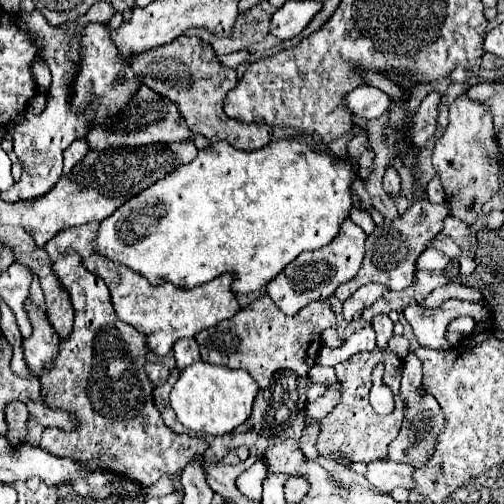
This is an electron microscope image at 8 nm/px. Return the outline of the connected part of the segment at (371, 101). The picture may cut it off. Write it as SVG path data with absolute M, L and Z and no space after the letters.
M359 85L345 95L343 107L355 117L371 121L389 109L389 95L373 85Z

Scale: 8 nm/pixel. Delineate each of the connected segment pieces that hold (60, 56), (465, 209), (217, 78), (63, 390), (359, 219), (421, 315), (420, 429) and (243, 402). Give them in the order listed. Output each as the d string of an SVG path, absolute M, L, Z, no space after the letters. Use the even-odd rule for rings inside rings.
M37 9L21 15L21 27L29 27L29 31L37 31L37 35L41 35L41 45L43 45L41 55L45 55L43 59L51 69L53 83L51 83L49 97L47 97L47 109L39 117L35 117L31 113L21 113L21 117L17 117L9 125L9 133L15 139L15 153L17 153L21 165L23 165L23 177L9 191L1 193L1 199L5 199L5 201L37 199L37 197L45 195L47 191L51 191L55 187L55 183L59 181L61 173L63 173L63 151L75 139L85 137L89 133L89 129L91 129L89 123L95 117L93 109L73 111L73 105L71 105L73 81L75 81L77 69L79 69L79 47L81 47L79 39L83 35L83 27L77 27L67 37L67 31L51 25L43 17L43 13L37 11Z
M461 93L449 107L449 127L435 145L433 167L443 181L451 215L467 221L469 225L477 221L485 201L489 201L499 189L499 167L489 159L489 153L497 155L493 137L495 127L491 111L481 101L473 101L467 97L467 93Z
M177 37L169 45L161 45L153 51L145 51L137 57L133 57L131 63L137 79L147 85L149 89L157 91L159 95L171 99L177 107L181 117L185 119L187 127L193 133L199 133L213 141L229 141L233 147L253 151L267 147L273 139L273 129L265 123L241 123L235 119L229 119L223 113L223 99L231 87L237 85L237 73L231 67L221 65L217 59L213 47L199 37ZM167 59L179 59L179 61L167 61Z
M75 251L61 253L53 263L53 271L71 295L75 325L71 335L61 339L57 357L39 379L43 383L43 401L49 407L63 407L75 413L79 429L63 433L61 429L47 427L41 447L55 457L109 467L109 471L137 479L143 485L153 485L161 475L171 475L175 491L179 491L179 471L193 459L193 451L207 449L207 441L197 435L179 435L163 423L153 403L155 387L145 373L147 335L117 319L107 285L99 275L83 267Z
M353 209L353 211L351 211L351 219L353 219L367 235L373 233L375 223L373 223L373 219L371 219L371 215L369 215L367 211L363 211L363 209Z
M447 299L441 307L435 307L435 309L421 307L419 303L411 303L409 307L405 307L403 313L413 327L413 333L419 345L437 347L437 351L443 351L445 347L449 347L445 341L445 331L453 319L467 315L477 322L491 317L491 310L486 303L473 305L459 299Z
M409 353L405 357L403 381L401 381L401 395L405 395L405 401L407 401L407 415L405 415L405 423L403 423L399 435L389 443L389 455L387 455L389 459L393 459L397 463L407 463L417 469L425 467L425 463L433 455L433 439L435 439L435 435L441 433L441 427L443 427L441 407L435 403L433 395L429 395L429 393L419 395L419 379L421 379L421 361L415 353Z
M197 361L181 371L181 377L171 391L171 407L187 429L205 435L225 435L251 415L257 391L259 385L247 371L227 369L221 365L205 365L203 361Z

